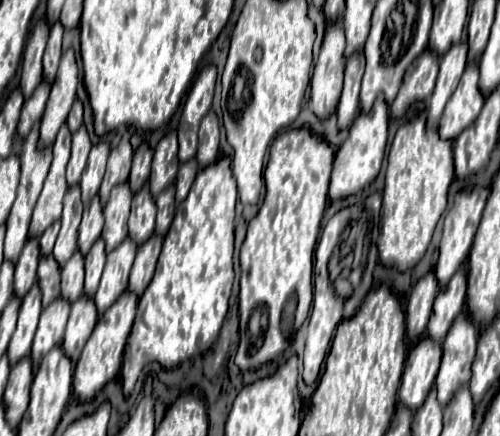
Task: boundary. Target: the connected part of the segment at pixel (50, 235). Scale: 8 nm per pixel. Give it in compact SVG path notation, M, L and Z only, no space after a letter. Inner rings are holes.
M55 222L55 224L53 224L49 230L45 230L45 234L39 238L41 254L43 254L43 256L49 256L49 254L53 252L53 244L55 244L57 232L59 232L59 222Z

